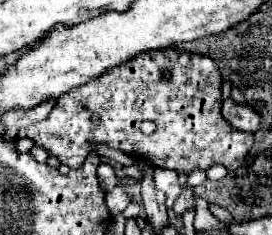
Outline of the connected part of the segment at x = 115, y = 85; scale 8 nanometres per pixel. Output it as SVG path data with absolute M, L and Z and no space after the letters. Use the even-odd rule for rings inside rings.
M176 48L138 54L108 70L108 74L92 78L88 86L80 86L80 90L72 90L72 94L60 96L50 116L36 126L20 130L18 138L32 138L70 168L80 168L88 150L104 144L130 156L150 160L154 166L184 174L208 170L214 164L222 164L232 172L244 162L254 136L232 128L222 118L220 86L222 76L212 58L184 54ZM166 70L170 72L168 80L164 78ZM94 114L98 116L98 122L92 120ZM144 120L154 120L156 132L152 136L140 132Z

